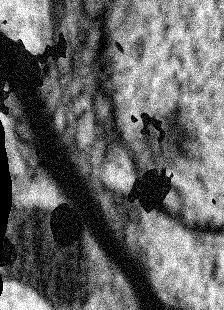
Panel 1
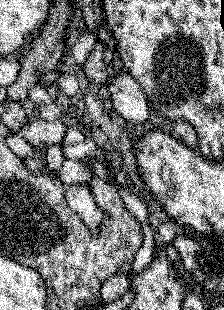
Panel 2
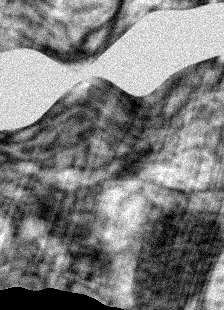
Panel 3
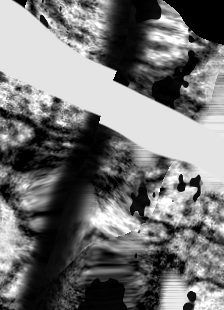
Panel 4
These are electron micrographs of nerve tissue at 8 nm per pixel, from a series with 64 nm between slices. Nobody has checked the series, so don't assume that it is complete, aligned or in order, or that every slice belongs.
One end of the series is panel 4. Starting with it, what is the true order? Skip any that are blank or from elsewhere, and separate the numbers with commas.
4, 3, 1, 2

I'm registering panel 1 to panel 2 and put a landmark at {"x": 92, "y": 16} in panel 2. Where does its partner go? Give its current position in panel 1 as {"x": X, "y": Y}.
{"x": 90, "y": 76}

